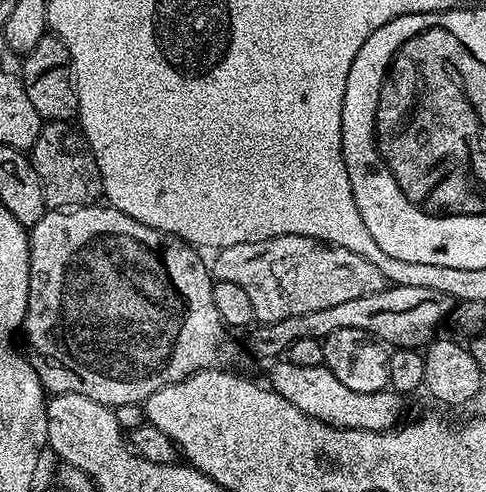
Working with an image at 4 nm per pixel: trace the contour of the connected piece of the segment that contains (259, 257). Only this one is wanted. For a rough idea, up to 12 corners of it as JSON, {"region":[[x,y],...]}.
{"region":[[311,235],[220,248],[258,324],[379,293],[383,273]]}

